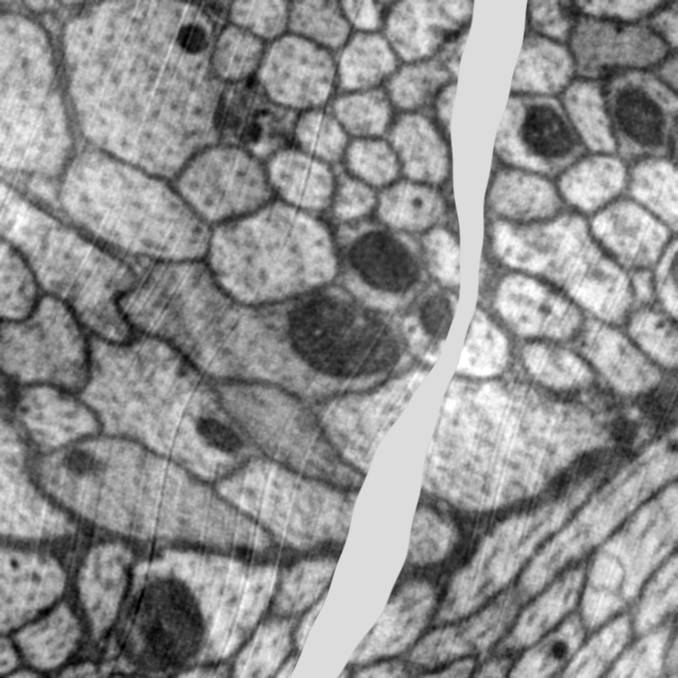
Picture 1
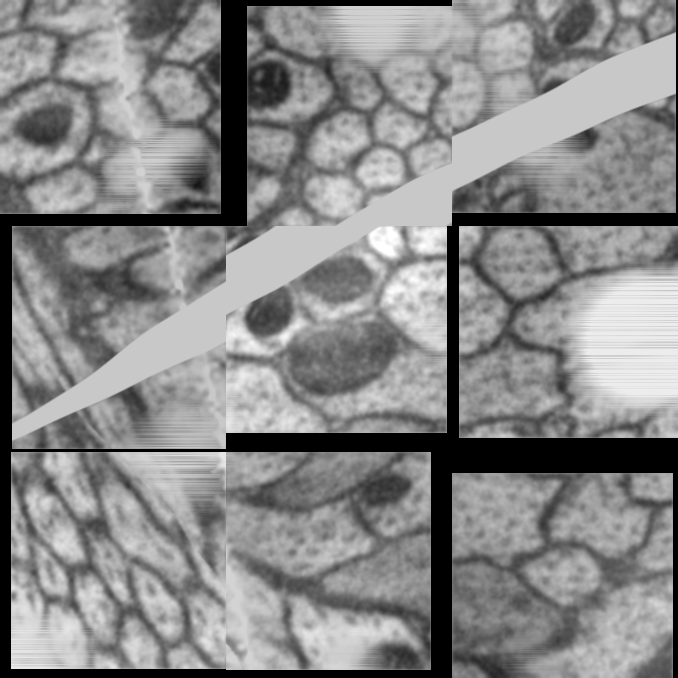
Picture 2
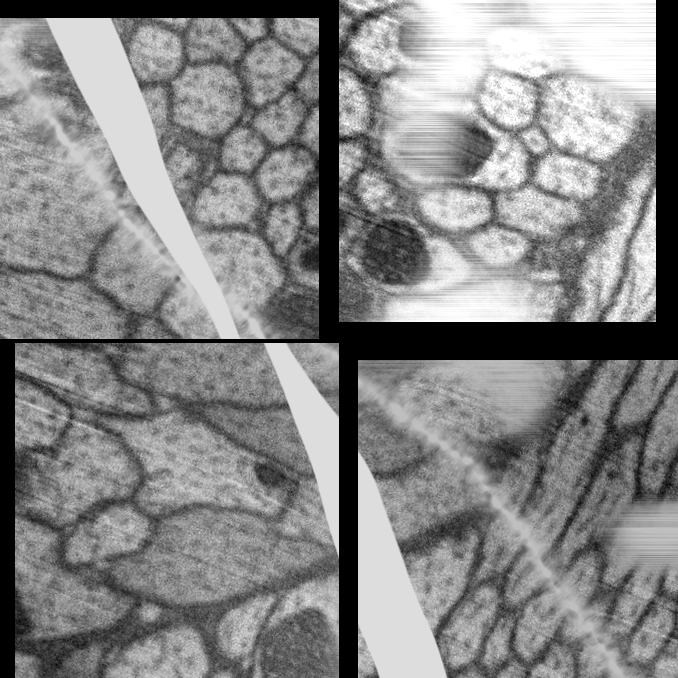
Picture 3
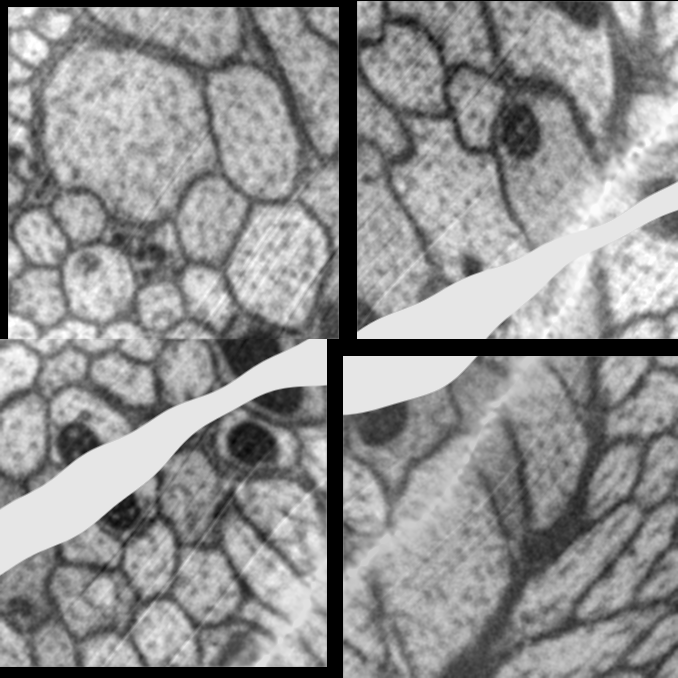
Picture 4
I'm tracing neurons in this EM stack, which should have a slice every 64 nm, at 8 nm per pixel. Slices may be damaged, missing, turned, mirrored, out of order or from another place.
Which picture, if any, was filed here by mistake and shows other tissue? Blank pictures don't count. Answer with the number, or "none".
none

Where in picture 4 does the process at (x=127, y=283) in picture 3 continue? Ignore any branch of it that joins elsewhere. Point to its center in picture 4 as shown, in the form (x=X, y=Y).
(x=210, y=217)

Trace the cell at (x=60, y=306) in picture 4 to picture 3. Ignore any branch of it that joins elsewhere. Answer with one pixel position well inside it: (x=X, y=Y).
(x=211, y=37)

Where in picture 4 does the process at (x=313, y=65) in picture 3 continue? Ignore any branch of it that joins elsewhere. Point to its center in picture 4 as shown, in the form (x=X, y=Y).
(x=66, y=370)

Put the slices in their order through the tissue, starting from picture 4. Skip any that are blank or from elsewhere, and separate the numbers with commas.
4, 1, 2, 3

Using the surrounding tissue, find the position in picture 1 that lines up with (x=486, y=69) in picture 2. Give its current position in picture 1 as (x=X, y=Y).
(x=266, y=35)

